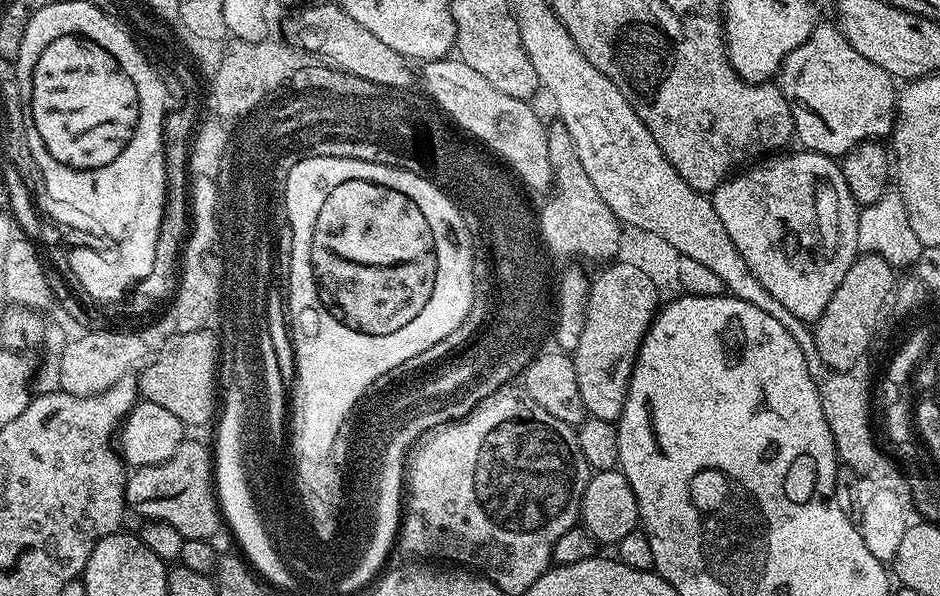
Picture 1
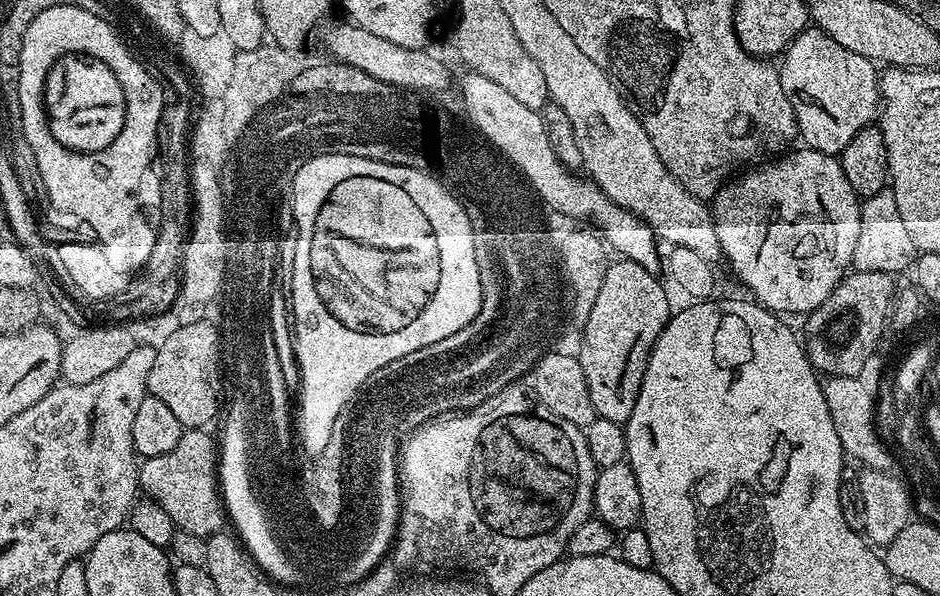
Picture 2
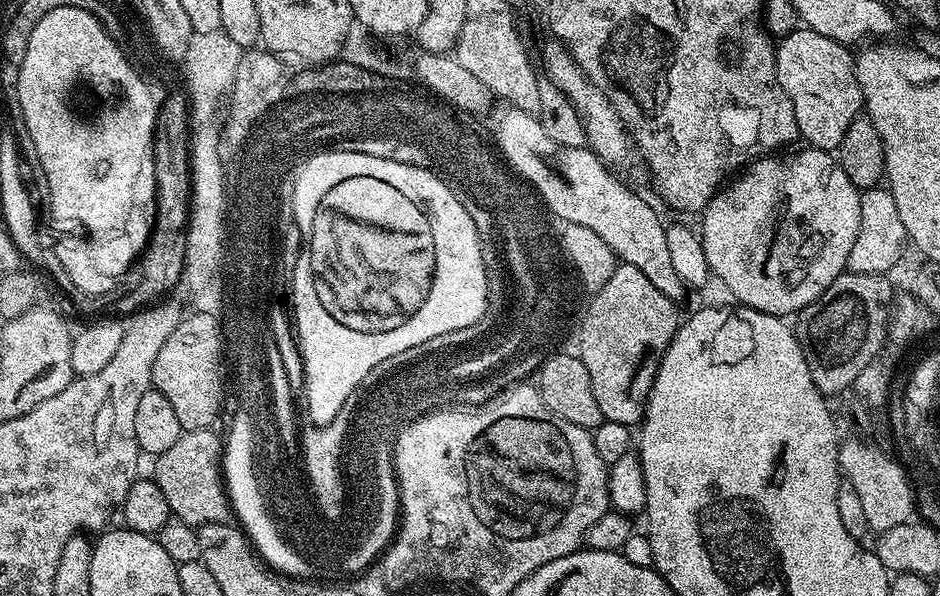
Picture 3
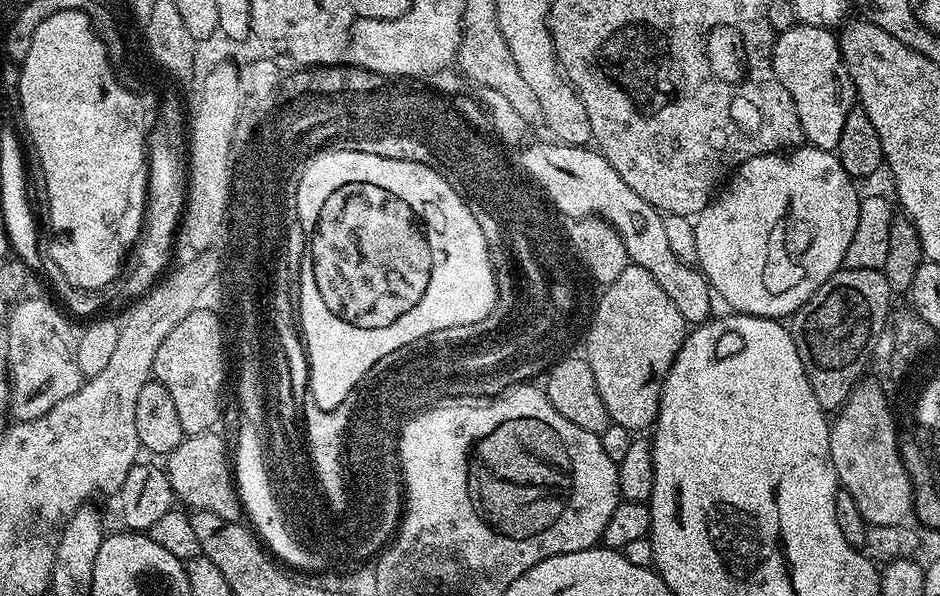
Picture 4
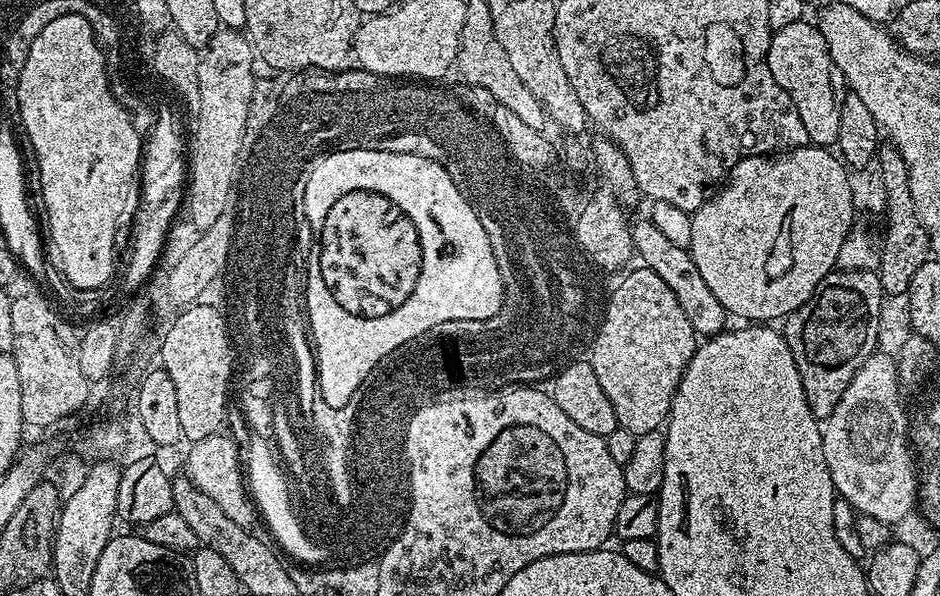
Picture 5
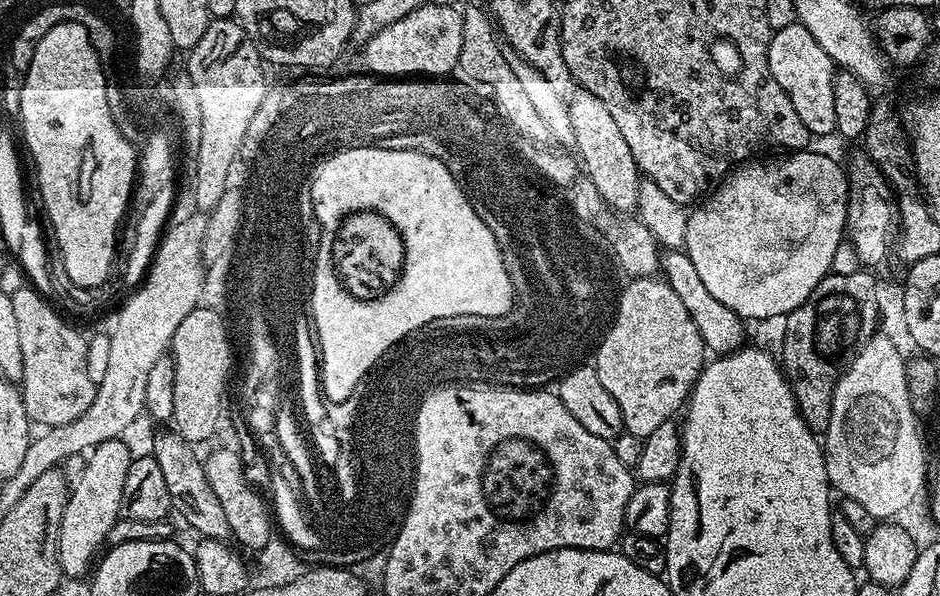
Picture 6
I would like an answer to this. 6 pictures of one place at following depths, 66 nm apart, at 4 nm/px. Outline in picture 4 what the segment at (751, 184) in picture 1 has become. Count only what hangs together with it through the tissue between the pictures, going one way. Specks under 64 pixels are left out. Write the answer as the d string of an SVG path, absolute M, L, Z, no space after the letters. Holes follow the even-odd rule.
M811 146L797 147L787 155L768 152L740 165L694 220L696 264L708 279L709 289L715 295L717 292L732 307L729 309L733 313L791 317L816 293L822 282L844 267L846 249L858 226L862 199L852 184L855 184L853 177L846 174L836 152Z

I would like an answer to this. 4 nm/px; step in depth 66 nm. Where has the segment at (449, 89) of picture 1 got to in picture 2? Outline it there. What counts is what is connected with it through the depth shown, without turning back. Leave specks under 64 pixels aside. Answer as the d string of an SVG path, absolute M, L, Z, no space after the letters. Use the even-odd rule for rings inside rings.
M465 71L463 75L460 92L464 95L464 108L468 111L473 126L477 128L475 131L516 169L530 185L531 191L539 199L541 196L554 211L561 212L564 216L573 216L576 220L589 220L593 224L591 227L603 237L612 252L614 250L623 259L638 262L638 266L655 273L659 264L661 267L662 252L660 256L656 249L658 237L651 226L630 210L618 206L591 179L569 170L556 157L554 150L548 145L543 115L537 109L522 106L522 102L517 102L511 94L506 94L506 90L498 86L498 82L482 78L482 74Z

